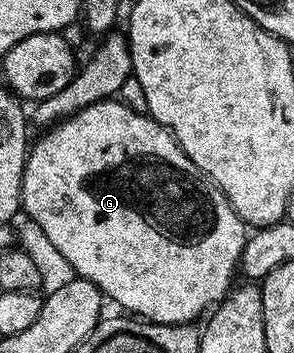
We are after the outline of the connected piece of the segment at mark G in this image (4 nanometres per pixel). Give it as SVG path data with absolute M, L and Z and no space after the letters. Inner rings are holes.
M111 98L108 100L101 100L95 104L90 104L87 108L81 108L79 112L75 112L73 116L65 117L57 121L57 123L55 123L53 126L47 127L45 131L43 131L47 132L44 133L43 136L35 142L35 144L33 141L33 143L29 145L26 154L26 169L24 169L22 172L21 211L23 213L27 212L27 214L30 215L32 219L34 219L34 228L37 229L37 231L44 231L44 233L48 236L49 241L52 242L53 246L56 246L56 249L60 250L60 253L64 254L64 257L67 258L68 262L72 264L75 273L77 273L81 279L90 280L92 283L94 283L94 285L97 286L102 292L103 297L110 299L111 296L111 298L114 299L120 307L122 307L119 309L125 310L127 313L133 314L135 317L141 318L147 322L153 322L156 324L189 324L191 322L197 321L196 318L201 314L202 311L205 313L207 310L213 309L215 305L217 305L218 301L225 298L227 292L230 291L232 287L232 281L230 281L230 279L233 278L234 272L236 276L236 269L239 267L242 258L242 251L246 245L248 228L247 225L242 223L242 220L236 214L234 207L227 202L224 193L208 179L205 172L198 171L198 167L192 162L192 158L188 158L188 154L184 154L184 150L178 145L176 138L173 136L173 134L171 134L169 128L165 128L165 126L163 126L160 122L156 122L145 111L139 110L139 112L133 112L133 110L130 109L128 105L121 104L120 101L121 99ZM138 152L170 152L170 164L178 172L138 172Z

